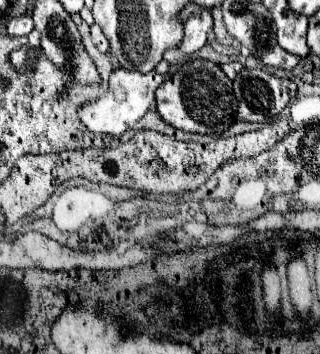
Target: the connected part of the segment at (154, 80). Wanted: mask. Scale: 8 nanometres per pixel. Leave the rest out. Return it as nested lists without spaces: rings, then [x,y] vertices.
[[[118,66],[110,74],[106,94],[92,100],[92,102],[82,104],[78,108],[78,118],[80,118],[82,126],[90,132],[122,136],[154,106],[154,92],[162,82],[164,82],[164,76],[158,74],[156,70],[142,74],[142,72],[136,72],[136,70],[126,70],[126,68]]]

